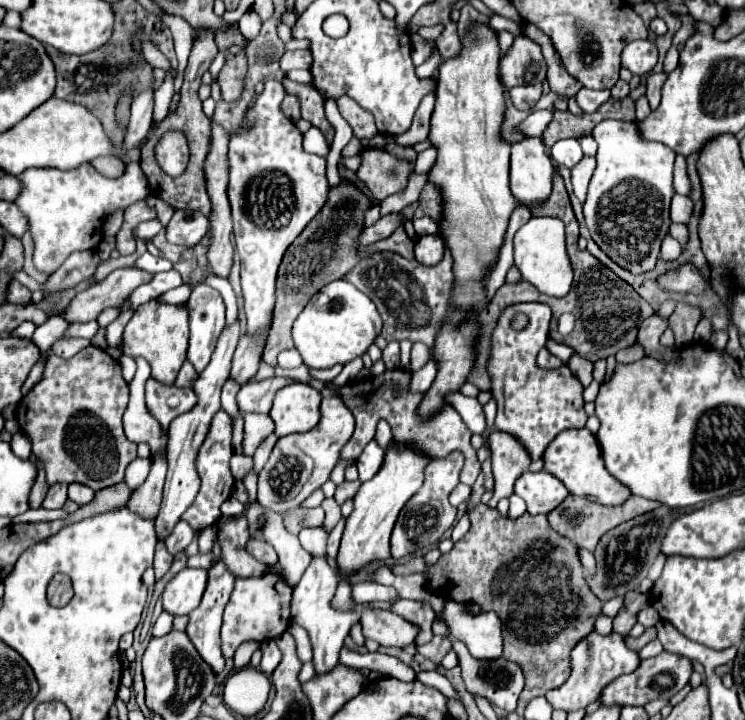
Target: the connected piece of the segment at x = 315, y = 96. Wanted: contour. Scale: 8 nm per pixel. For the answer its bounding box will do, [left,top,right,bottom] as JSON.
[282,77,334,141]

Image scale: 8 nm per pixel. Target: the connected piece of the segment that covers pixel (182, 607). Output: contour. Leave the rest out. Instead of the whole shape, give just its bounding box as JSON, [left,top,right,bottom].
[162,569,208,617]

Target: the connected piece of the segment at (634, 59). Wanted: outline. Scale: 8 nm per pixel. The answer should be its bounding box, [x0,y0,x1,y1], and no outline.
[622,41,658,75]

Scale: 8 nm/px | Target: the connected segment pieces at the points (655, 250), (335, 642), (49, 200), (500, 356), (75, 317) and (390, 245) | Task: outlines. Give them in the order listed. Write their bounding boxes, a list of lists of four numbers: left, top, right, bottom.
[[582,119,676,275],[292,527,360,673],[16,163,150,275],[486,303,586,461],[62,267,152,323],[370,233,414,261]]

